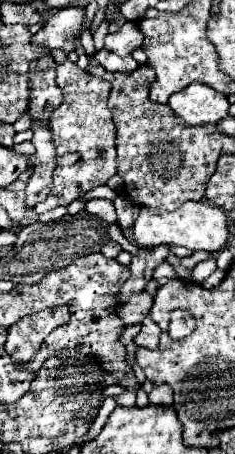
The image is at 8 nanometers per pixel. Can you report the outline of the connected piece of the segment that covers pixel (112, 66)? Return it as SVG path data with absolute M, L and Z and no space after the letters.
M101 49L93 55L109 73L133 73L133 69L137 69L137 61L133 61L131 55L127 57L117 57L115 53L107 51L107 49Z

